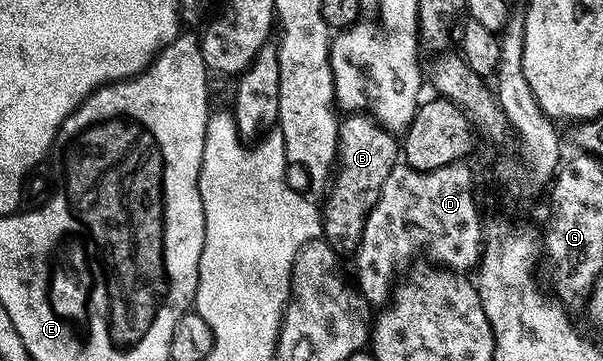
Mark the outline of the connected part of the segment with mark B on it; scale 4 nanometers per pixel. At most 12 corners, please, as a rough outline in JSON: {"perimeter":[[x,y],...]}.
{"perimeter":[[363,113],[340,119],[322,238],[355,252],[397,163],[398,139]]}

